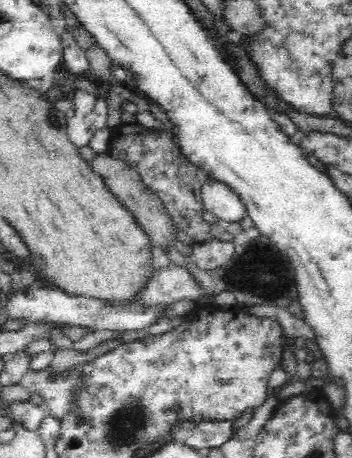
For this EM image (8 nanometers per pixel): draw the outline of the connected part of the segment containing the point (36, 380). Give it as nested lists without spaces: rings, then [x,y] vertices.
[[[29,369],[22,374],[18,384],[28,388],[30,393],[43,397],[49,414],[61,421],[62,416],[68,414],[74,406],[72,404],[74,393],[70,393],[70,386],[74,386],[76,373],[68,375],[64,372],[55,378],[49,378],[45,370],[41,375],[37,375]]]

